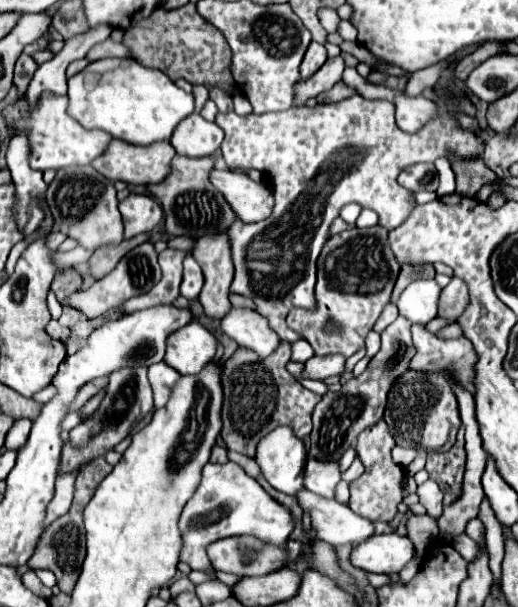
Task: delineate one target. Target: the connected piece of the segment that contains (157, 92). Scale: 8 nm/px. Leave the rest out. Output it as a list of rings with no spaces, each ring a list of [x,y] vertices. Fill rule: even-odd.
[[[102,58],[88,64],[82,72],[68,80],[68,114],[86,128],[100,128],[130,144],[148,146],[152,142],[168,140],[182,118],[194,112],[194,96],[178,88],[164,72],[146,68],[132,58]]]

